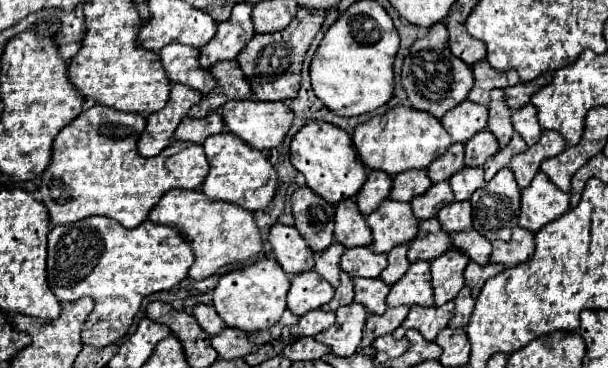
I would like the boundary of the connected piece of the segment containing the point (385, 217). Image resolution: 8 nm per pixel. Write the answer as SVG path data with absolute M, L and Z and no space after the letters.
M386 198L380 208L366 218L366 222L374 236L370 248L376 254L388 254L392 248L412 242L418 234L418 220L414 218L410 204L390 198Z

